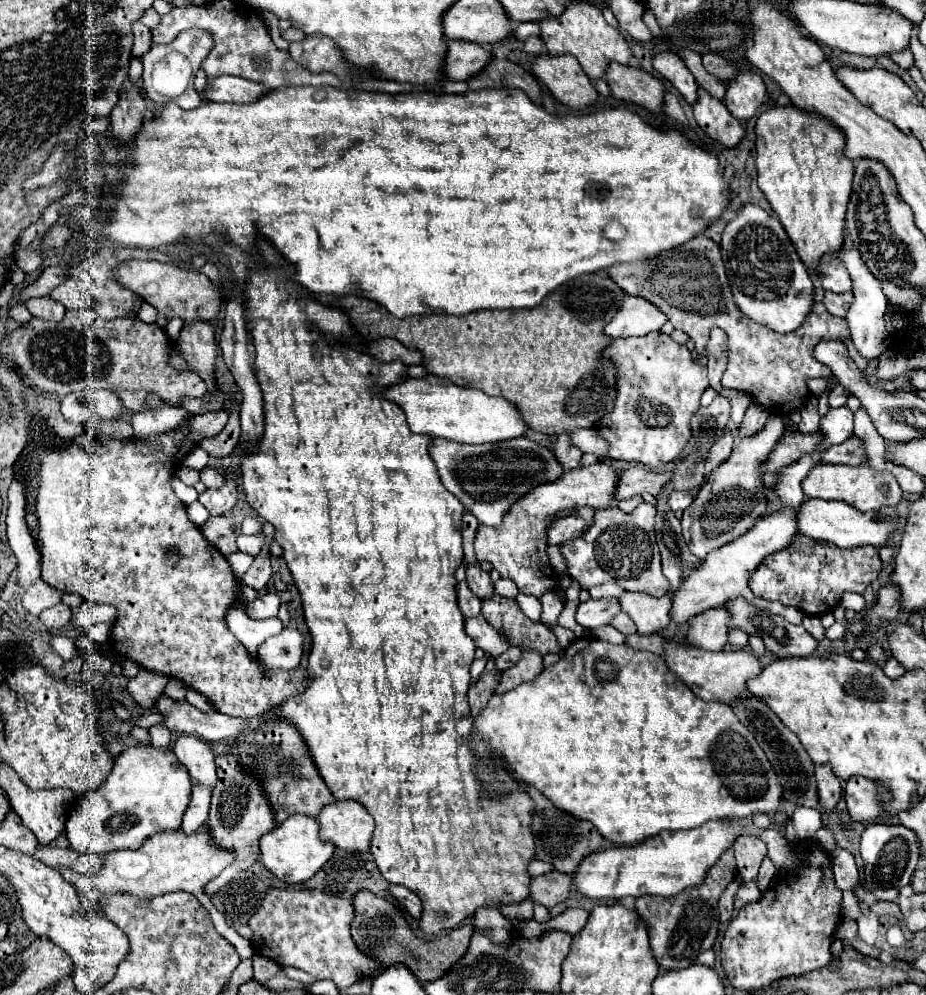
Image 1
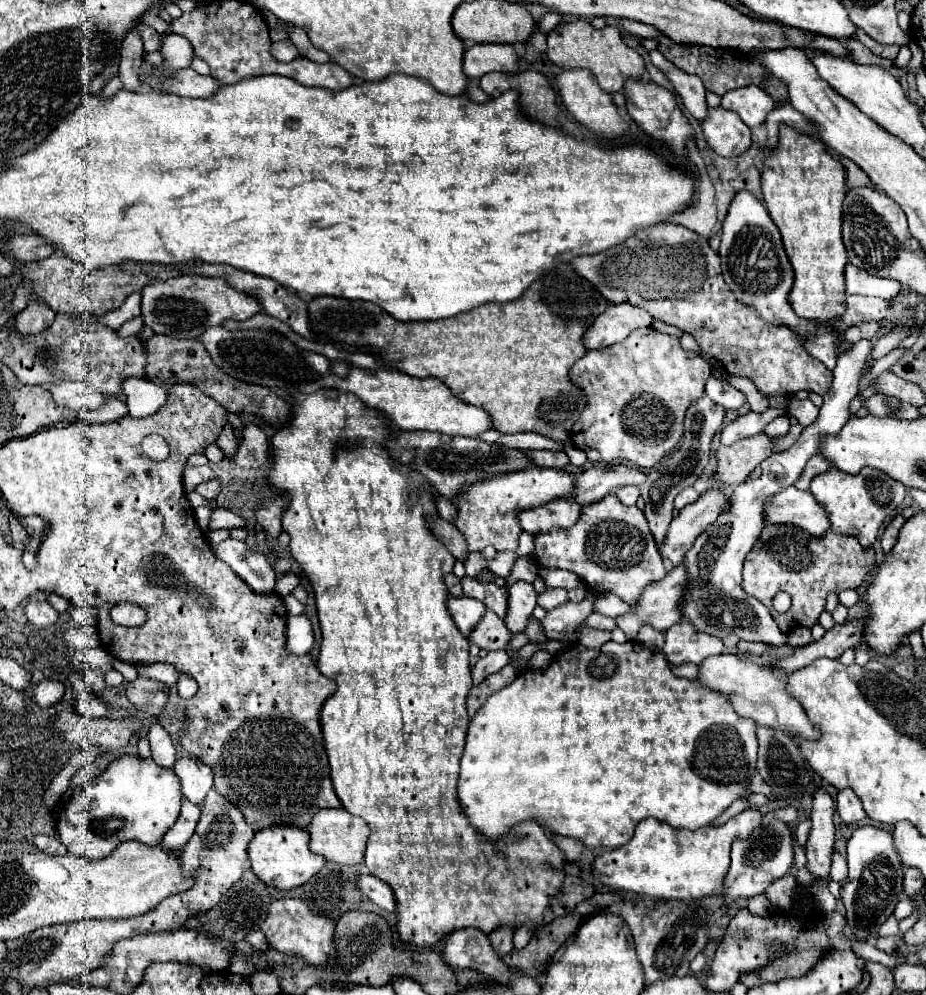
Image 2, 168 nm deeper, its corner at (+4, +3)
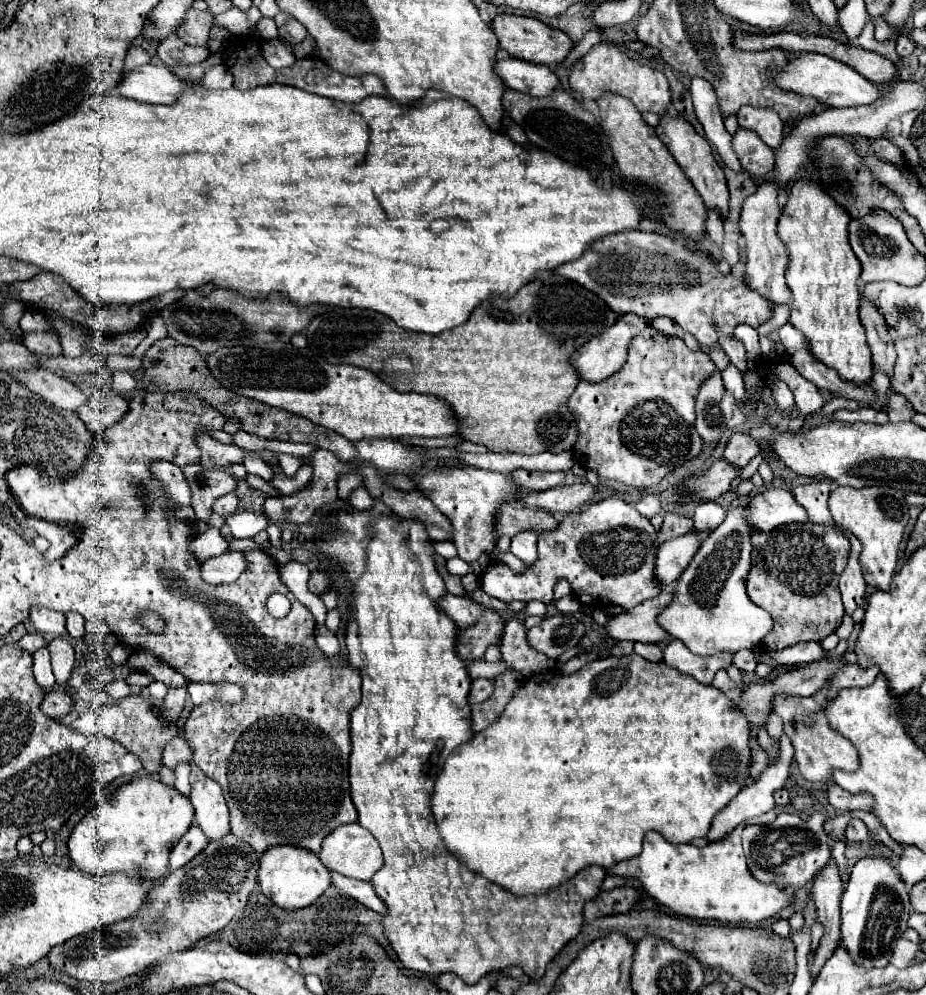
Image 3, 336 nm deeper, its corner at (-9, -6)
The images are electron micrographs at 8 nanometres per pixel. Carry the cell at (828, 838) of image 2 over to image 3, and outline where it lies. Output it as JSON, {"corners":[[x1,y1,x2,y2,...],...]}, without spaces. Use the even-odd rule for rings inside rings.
{"corners":[[830,859,830,863,822,869,820,875,814,879,814,891,812,891,818,923,824,927,824,935,820,939,820,945,814,953,814,961,808,965,812,979,818,977,820,969,828,961,828,957,834,953,840,941,840,897,842,897,842,881,836,867,836,861]]}

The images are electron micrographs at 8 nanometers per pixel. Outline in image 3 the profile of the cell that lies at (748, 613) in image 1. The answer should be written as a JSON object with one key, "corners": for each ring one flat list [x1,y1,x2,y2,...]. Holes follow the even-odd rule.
{"corners":[[732,505,728,509,728,515,724,523,708,533,708,537,702,541,698,553,690,561,688,569,680,575,678,585,674,587,672,603,658,615,658,625,666,629,666,633,674,639,684,641,684,645,696,653,696,655,714,655,714,653,736,653,740,649,754,649,760,645,762,637,766,637,772,631,772,617,762,607,754,605,750,597,746,595,746,575,750,571,750,533,752,527,746,521,748,509,744,505]]}

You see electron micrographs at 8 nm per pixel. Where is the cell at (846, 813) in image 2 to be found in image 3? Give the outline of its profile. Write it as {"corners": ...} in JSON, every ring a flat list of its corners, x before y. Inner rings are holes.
{"corners":[[852,819,846,827,846,839,848,841,866,841,868,839,868,829,860,819]]}

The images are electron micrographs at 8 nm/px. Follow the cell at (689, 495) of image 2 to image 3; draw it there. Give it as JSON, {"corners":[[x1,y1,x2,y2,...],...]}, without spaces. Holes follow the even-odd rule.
{"corners":[[716,501,700,503,696,505,696,513,694,513,694,531,706,535,714,531,714,527,718,527,724,519,726,519,726,509,722,505,718,505]]}

